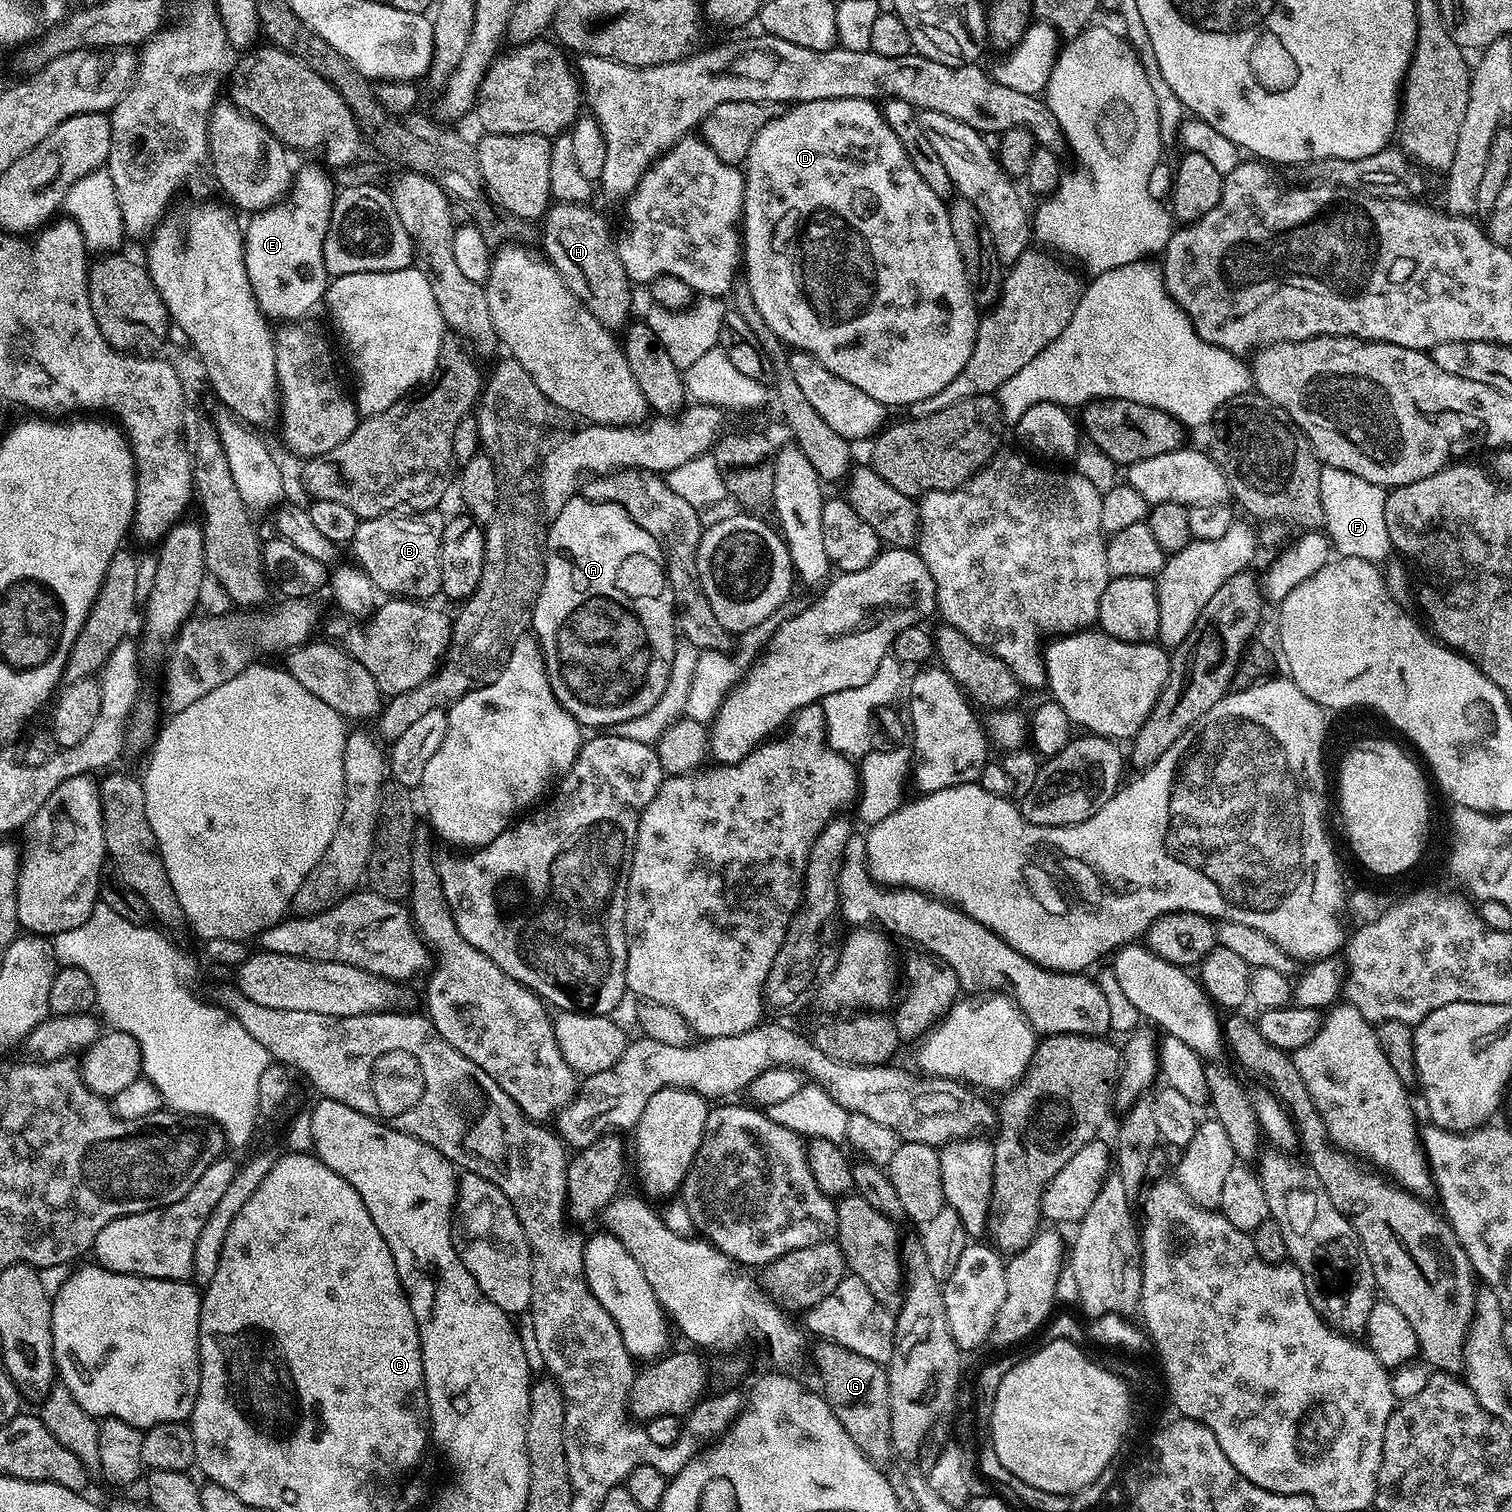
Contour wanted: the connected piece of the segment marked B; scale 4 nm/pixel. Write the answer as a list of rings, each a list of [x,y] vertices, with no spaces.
[[[440,510],[426,512],[412,512],[411,514],[389,514],[387,516],[375,516],[369,520],[360,520],[358,530],[354,530],[354,538],[350,545],[350,551],[356,555],[359,571],[368,576],[373,589],[388,592],[384,594],[396,594],[399,588],[409,584],[421,592],[424,598],[437,595],[440,592],[440,547],[442,546],[442,530],[446,523],[446,516]]]

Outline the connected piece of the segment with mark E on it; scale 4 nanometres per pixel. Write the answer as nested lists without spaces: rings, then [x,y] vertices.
[[[308,164],[295,173],[286,202],[255,213],[244,228],[244,265],[261,310],[272,320],[299,321],[303,317],[300,315],[304,312],[304,303],[312,296],[311,290],[304,288],[300,281],[304,271],[313,268],[318,274],[324,272],[324,239],[337,189],[332,188],[329,173],[316,164]]]

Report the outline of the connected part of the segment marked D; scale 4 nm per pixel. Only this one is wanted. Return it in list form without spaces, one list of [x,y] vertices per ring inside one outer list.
[[[826,98],[822,102],[795,103],[781,112],[784,113],[773,115],[770,123],[758,132],[742,168],[742,272],[748,275],[746,283],[754,298],[754,306],[758,306],[758,314],[766,318],[766,326],[770,326],[789,349],[814,354],[830,374],[846,378],[850,386],[858,386],[858,390],[870,394],[870,398],[879,404],[911,406],[914,402],[922,402],[922,398],[938,394],[938,390],[946,390],[946,386],[962,374],[962,366],[970,362],[978,323],[978,309],[972,301],[962,254],[958,254],[954,234],[950,234],[948,204],[922,182],[918,170],[914,170],[914,162],[906,158],[902,142],[898,142],[894,130],[890,130],[879,103],[862,98]]]

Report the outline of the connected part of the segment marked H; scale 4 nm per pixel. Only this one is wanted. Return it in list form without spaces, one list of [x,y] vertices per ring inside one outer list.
[[[556,202],[549,207],[542,217],[543,255],[602,326],[620,330],[629,323],[634,288],[616,253],[614,232],[612,236],[602,213],[588,207],[592,206],[584,202]]]

